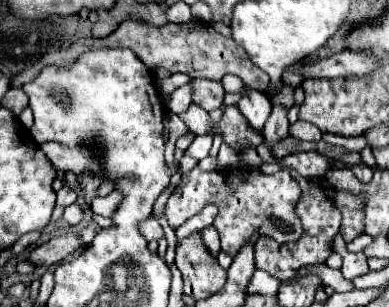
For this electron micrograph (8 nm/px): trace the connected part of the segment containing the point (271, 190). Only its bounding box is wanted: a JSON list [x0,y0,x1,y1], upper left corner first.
[165,169,301,255]

